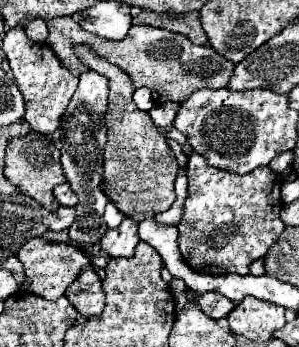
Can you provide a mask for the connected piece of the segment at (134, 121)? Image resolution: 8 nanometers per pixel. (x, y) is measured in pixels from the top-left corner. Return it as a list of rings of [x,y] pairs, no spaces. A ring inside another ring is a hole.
[[[77,46],[77,56],[95,72],[103,74],[109,80],[109,104],[105,112],[107,144],[105,144],[105,162],[103,162],[103,192],[117,206],[117,210],[135,220],[135,216],[155,216],[165,212],[175,202],[175,176],[177,160],[167,140],[153,126],[153,120],[147,112],[141,112],[133,102],[131,78],[113,66],[111,62],[99,58],[89,46]]]

